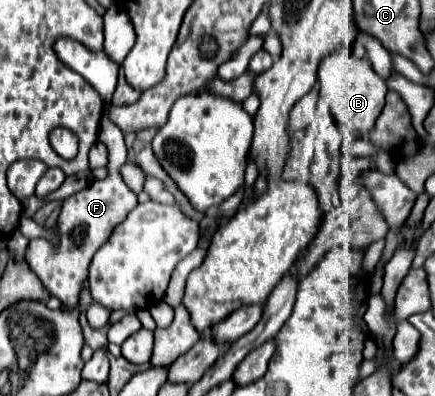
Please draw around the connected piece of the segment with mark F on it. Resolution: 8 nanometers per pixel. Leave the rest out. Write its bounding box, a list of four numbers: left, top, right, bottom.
[25,117,138,308]

